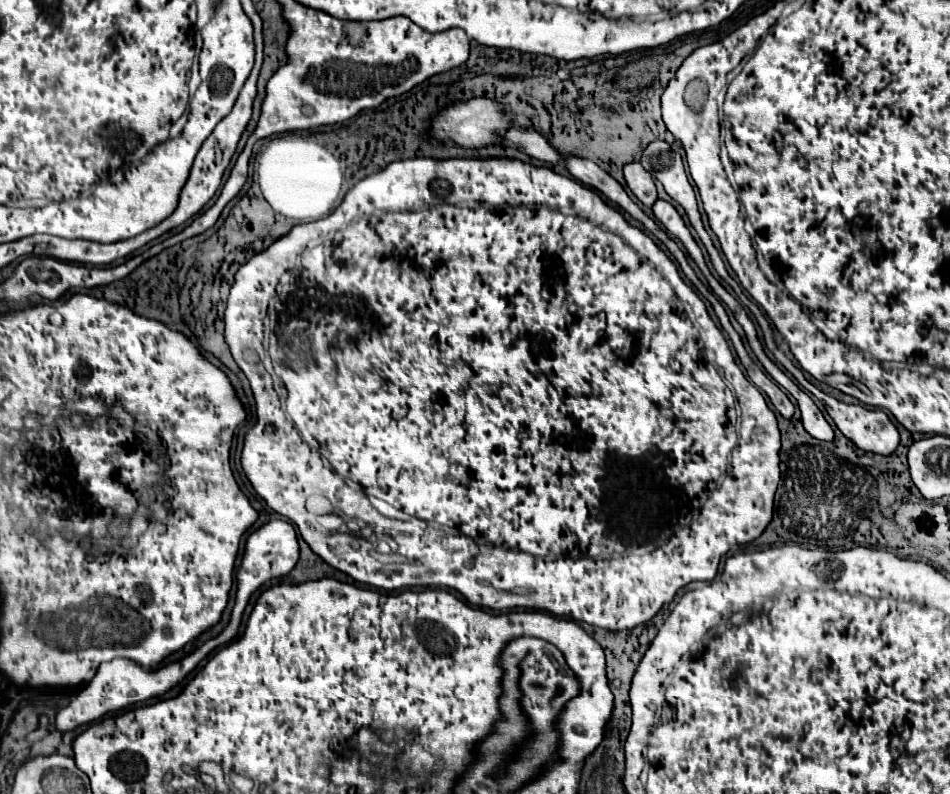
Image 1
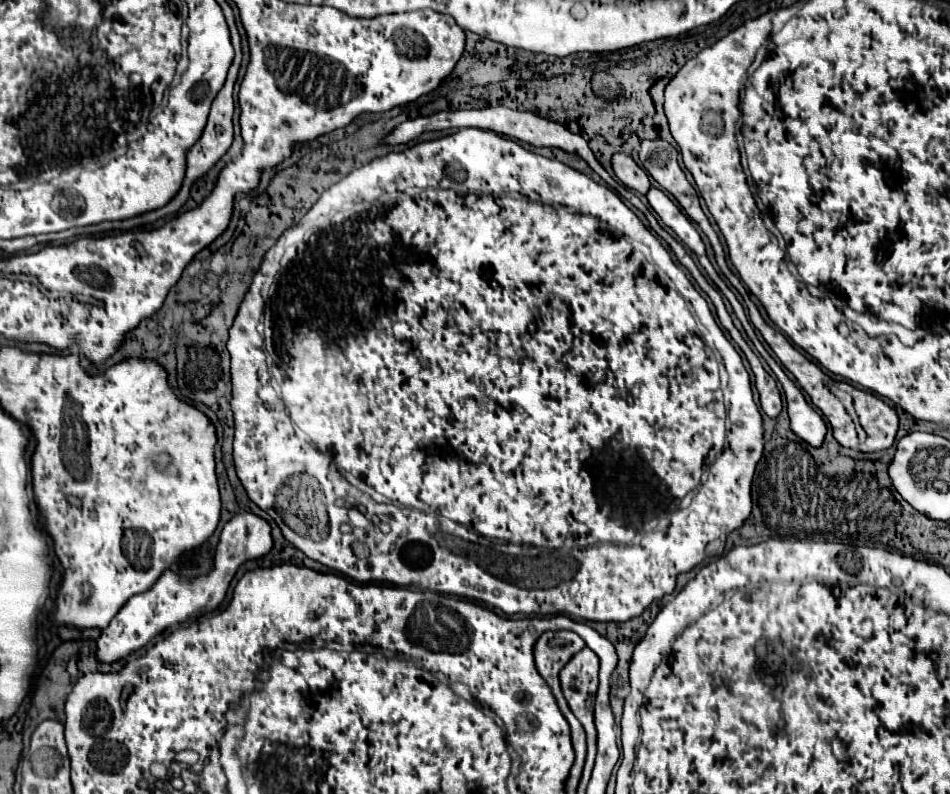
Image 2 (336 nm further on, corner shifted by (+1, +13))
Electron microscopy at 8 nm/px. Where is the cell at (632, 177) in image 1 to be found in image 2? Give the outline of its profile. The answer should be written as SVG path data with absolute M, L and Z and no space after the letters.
M615 153L613 155L613 171L619 177L619 181L625 183L631 191L637 191L637 193L645 195L651 187L649 175L631 159L631 155Z

